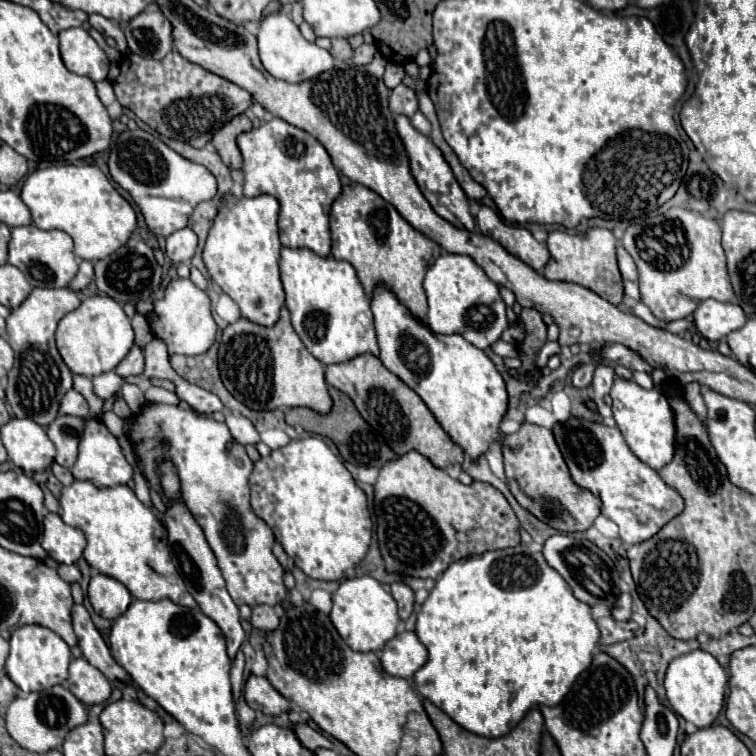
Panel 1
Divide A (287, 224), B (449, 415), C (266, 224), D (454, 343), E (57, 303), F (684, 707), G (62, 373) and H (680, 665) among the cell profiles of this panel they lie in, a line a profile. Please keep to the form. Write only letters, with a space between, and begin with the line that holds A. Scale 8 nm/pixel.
A
B D
C
E G
F H

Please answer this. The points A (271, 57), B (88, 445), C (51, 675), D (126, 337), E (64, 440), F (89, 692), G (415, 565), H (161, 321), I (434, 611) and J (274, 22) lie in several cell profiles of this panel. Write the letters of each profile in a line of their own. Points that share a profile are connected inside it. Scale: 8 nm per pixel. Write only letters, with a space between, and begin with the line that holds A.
A J
B
C
D
E
F
G
H
I

